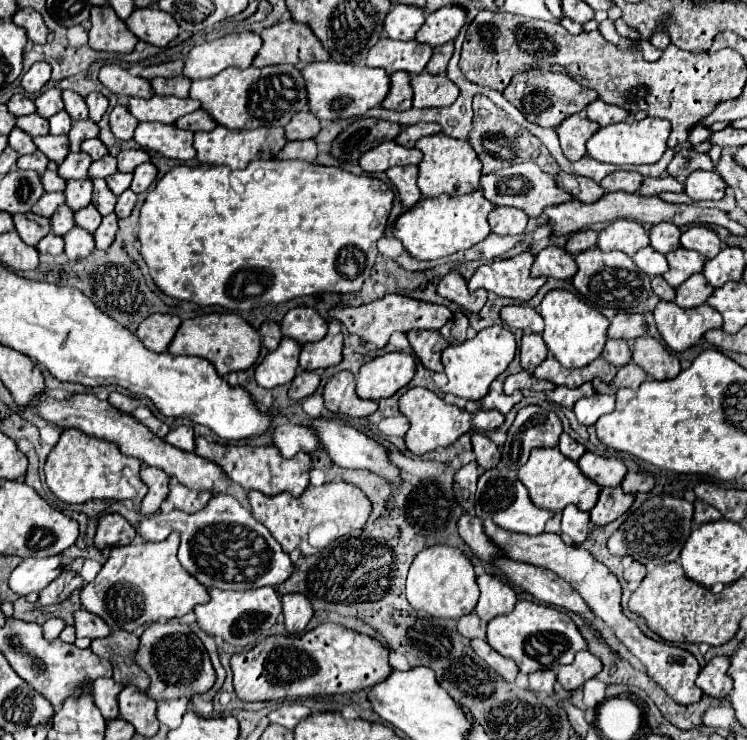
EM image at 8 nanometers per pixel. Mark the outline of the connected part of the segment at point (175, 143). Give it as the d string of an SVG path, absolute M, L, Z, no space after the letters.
M139 122L133 138L139 146L147 150L155 150L167 158L175 158L183 162L195 158L193 134L189 130L179 130L175 124Z

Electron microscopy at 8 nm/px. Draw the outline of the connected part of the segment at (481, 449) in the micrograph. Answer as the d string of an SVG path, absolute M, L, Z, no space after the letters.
M475 432L473 438L471 438L471 442L473 442L473 452L475 452L475 456L477 456L477 464L479 464L483 470L491 470L491 468L495 468L495 466L499 464L501 452L499 452L497 444L491 442L485 434Z

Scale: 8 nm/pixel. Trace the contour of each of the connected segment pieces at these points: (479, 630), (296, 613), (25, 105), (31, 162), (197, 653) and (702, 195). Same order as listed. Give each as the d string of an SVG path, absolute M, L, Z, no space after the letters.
M475 612L461 616L459 622L457 622L457 630L465 638L481 638L481 640L485 640L485 628L487 628L487 622L479 620L475 616Z
M285 594L283 602L283 616L285 616L285 630L287 634L297 634L305 630L313 616L311 602L303 594Z
M15 94L9 102L7 102L7 108L11 108L11 112L15 112L15 116L21 116L21 114L33 114L37 108L35 108L35 102L25 96L25 94Z
M39 150L35 154L29 154L29 156L19 156L19 160L17 160L17 168L35 170L39 174L47 170L47 164L49 164L47 156L43 156L43 152L39 152Z
M175 620L149 624L139 638L139 648L133 652L133 658L151 678L147 696L153 700L171 700L181 696L191 698L195 694L205 694L215 682L215 670L203 642L187 624Z
M697 170L685 180L685 192L691 200L721 200L727 184L717 172Z

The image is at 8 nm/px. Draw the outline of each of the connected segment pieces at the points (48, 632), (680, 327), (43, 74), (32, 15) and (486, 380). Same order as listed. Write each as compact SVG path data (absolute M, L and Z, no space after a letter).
M57 617L49 618L45 624L43 624L43 638L45 640L55 640L59 638L61 630L65 628L65 622L59 620Z
M659 302L653 310L657 330L671 350L687 350L697 344L699 338L711 330L721 328L721 314L709 304L697 308L679 308L675 302Z
M35 62L23 76L21 86L25 88L25 92L35 94L39 92L51 78L51 66L47 62Z
M33 8L17 10L15 16L13 16L13 22L27 30L27 36L29 36L31 42L45 44L45 40L47 40L47 26L45 26L45 22L43 22L39 12L35 12Z
M491 326L477 332L475 338L465 340L457 346L447 346L441 354L441 362L445 366L445 374L449 382L441 388L443 394L455 394L465 400L479 400L489 392L489 384L509 366L515 358L515 336L505 326Z

